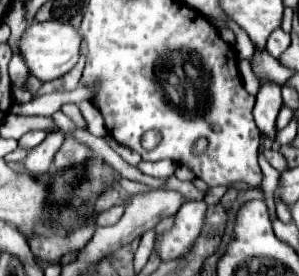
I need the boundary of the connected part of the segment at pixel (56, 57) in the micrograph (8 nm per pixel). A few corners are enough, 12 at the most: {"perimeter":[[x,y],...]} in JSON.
{"perimeter":[[59,21],[31,23],[19,55],[39,81],[63,77],[81,37]]}

